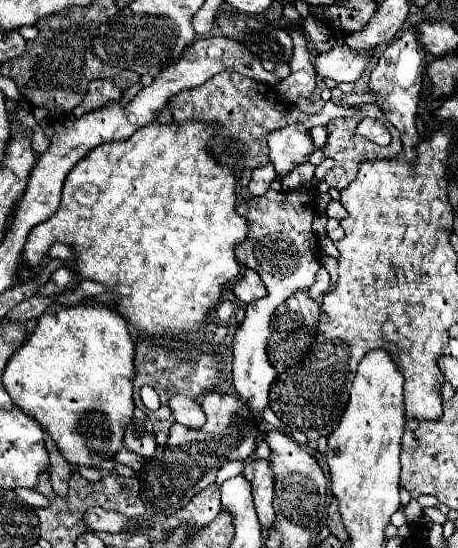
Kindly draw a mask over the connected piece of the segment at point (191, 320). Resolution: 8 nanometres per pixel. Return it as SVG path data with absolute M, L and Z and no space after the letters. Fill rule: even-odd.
M186 121L182 125L170 123L170 125L162 125L162 123L148 123L144 127L140 127L128 141L110 141L104 143L96 149L92 149L80 163L76 163L76 167L72 169L72 173L68 173L66 183L64 183L64 201L60 203L62 207L44 223L36 225L32 229L32 233L28 235L26 247L24 247L24 261L28 265L42 265L48 247L54 241L66 243L74 249L76 253L76 261L78 261L78 269L76 275L78 277L86 277L86 279L94 279L104 283L112 293L118 295L118 305L116 309L132 323L138 327L138 331L142 335L168 335L174 339L182 339L186 343L192 345L200 345L202 343L202 331L204 331L204 321L208 311L218 303L220 291L222 287L234 279L240 273L240 265L238 259L234 255L236 245L240 245L246 239L248 233L248 225L246 219L242 215L236 213L236 175L230 167L224 167L216 161L216 157L212 157L212 153L208 151L208 141L216 135L216 127L214 123L202 123L202 121Z

